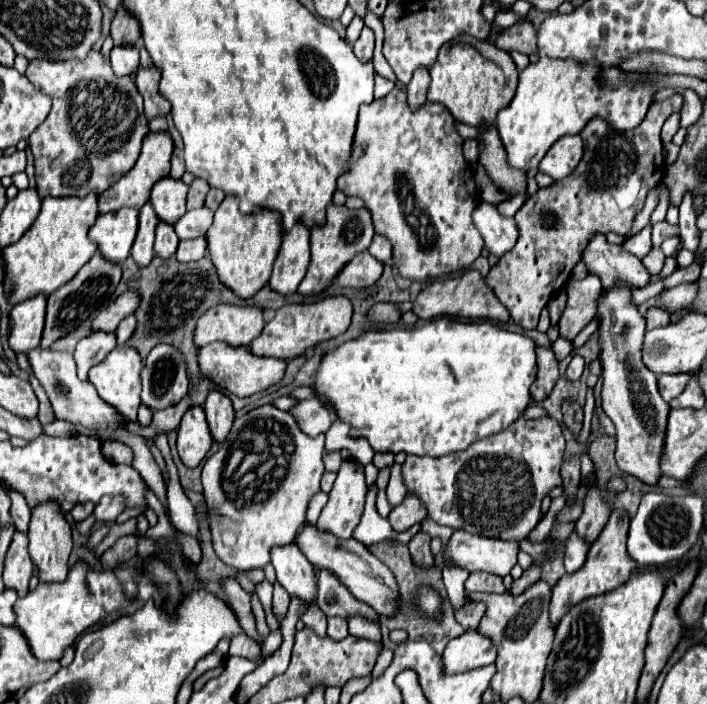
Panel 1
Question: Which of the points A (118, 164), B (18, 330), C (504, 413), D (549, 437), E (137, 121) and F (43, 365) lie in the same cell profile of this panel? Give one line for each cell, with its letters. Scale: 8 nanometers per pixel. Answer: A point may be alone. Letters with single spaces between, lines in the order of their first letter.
A E
B
C
D
F

